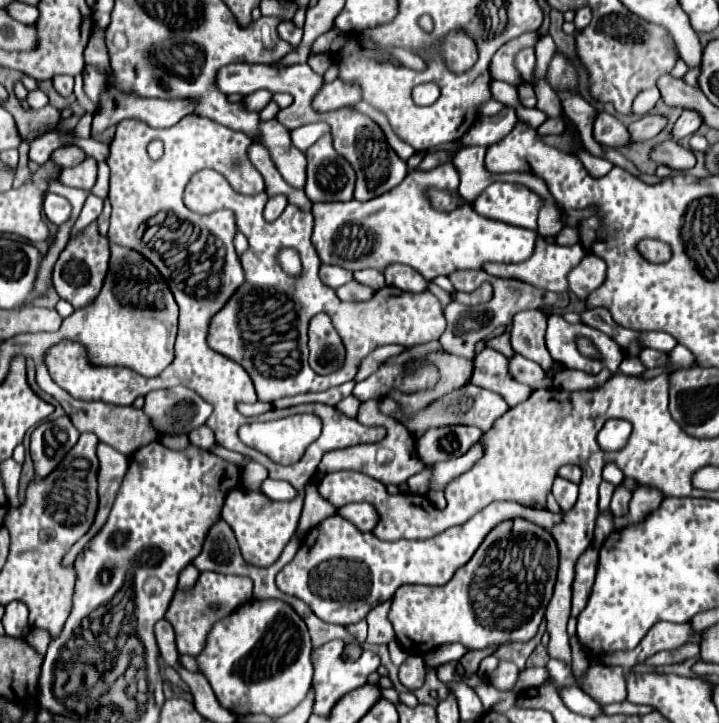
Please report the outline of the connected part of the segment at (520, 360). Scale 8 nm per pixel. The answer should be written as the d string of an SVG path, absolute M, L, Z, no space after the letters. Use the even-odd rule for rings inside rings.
M515 354L509 360L509 372L511 372L511 376L515 376L515 380L527 384L531 390L553 388L553 380L545 374L545 370L539 368L539 364L535 364L523 356Z

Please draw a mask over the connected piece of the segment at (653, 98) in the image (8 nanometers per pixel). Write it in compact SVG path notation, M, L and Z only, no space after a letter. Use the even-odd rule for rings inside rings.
M647 88L647 90L643 90L643 92L635 98L633 114L639 114L639 116L647 114L647 112L655 106L657 100L659 100L659 90L657 90L657 88Z

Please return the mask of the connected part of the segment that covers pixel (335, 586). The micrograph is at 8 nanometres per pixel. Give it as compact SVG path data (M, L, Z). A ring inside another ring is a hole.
M493 502L485 510L475 514L471 520L467 520L463 526L453 526L453 528L437 534L435 538L383 542L373 532L361 532L347 518L335 514L335 516L325 518L323 522L319 522L315 528L311 528L305 534L303 544L301 544L299 552L295 554L295 558L277 574L277 588L281 592L289 594L289 596L303 600L323 622L349 626L349 624L363 620L367 616L367 612L371 608L375 608L377 604L391 600L395 590L403 584L433 584L433 586L447 584L453 578L453 574L457 572L457 568L465 566L471 560L471 556L475 554L475 550L483 542L483 536L487 536L487 532L499 520L517 518L517 516L527 518L527 520L531 520L531 522L535 522L535 524L547 528L547 530L551 530L555 524L559 524L563 520L563 512L555 514L555 512L549 512L549 510L531 510L531 508L519 506L517 502Z

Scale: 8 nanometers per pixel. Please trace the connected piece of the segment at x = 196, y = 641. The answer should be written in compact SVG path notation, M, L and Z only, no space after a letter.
M201 572L195 588L191 588L189 592L175 594L175 600L171 602L171 608L167 610L167 616L165 616L175 628L179 654L199 656L205 648L207 634L211 632L213 624L229 616L249 598L253 598L253 582L249 578L229 576L229 574L219 574L219 572Z

